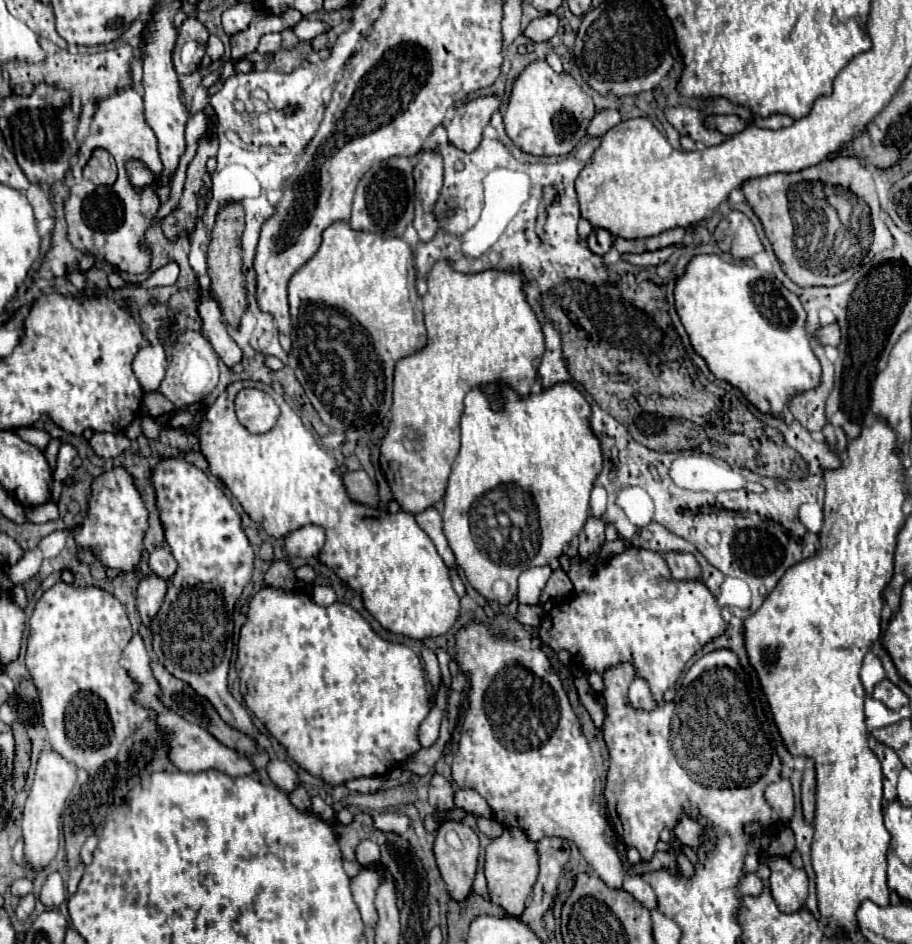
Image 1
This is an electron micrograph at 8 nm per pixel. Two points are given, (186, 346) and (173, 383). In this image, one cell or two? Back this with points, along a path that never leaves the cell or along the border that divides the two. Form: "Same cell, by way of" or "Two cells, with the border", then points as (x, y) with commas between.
Same cell, by way of (182, 364)

